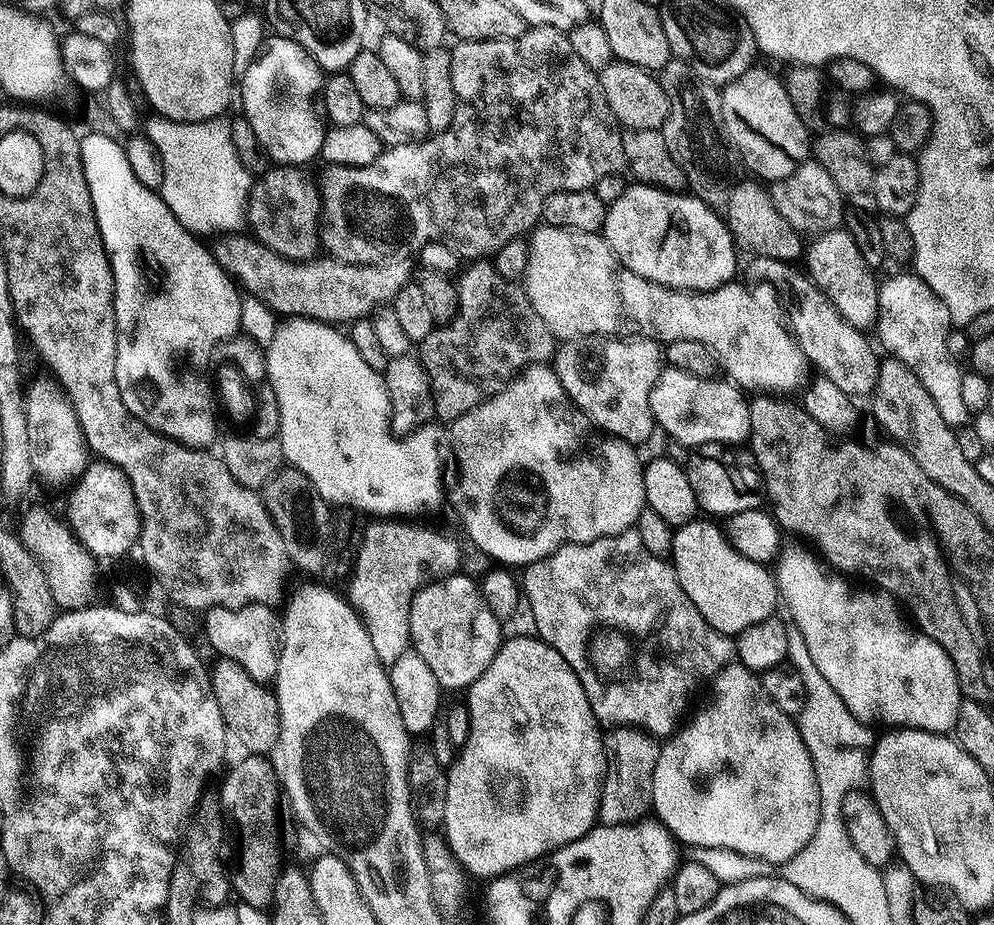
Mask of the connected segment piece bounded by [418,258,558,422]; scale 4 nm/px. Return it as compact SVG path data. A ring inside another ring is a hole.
M480 258L469 264L472 265L469 268L467 265L458 278L460 309L456 311L456 317L449 324L433 328L418 344L418 359L430 378L435 419L440 422L454 421L462 414L474 410L474 406L501 392L529 364L551 361L558 347L556 337L548 329L548 324L538 318L527 292L519 283L502 278L495 263L487 259Z

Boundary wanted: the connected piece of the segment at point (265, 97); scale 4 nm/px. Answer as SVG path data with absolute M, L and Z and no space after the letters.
M272 34L265 39L264 45L258 50L258 54L250 62L250 66L246 66L246 74L239 77L238 91L242 94L242 106L244 107L242 116L250 122L250 130L254 130L254 134L258 134L258 142L262 142L264 152L268 156L269 161L275 162L280 166L308 166L308 163L313 159L314 161L319 157L322 150L322 142L324 141L324 134L326 131L326 120L322 115L321 105L318 103L320 99L320 90L324 87L324 76L322 69L306 49L298 42L294 42L288 36L279 34Z

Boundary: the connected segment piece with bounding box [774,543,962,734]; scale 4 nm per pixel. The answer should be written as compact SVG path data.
M803 543L800 544L792 544L789 548L787 546L780 548L774 560L776 591L779 599L782 601L783 607L785 604L788 607L789 614L792 615L791 623L802 634L802 638L806 638L806 650L810 650L810 658L814 658L814 666L818 670L818 674L822 674L822 678L826 678L826 682L830 682L830 686L836 691L838 698L842 698L842 702L846 702L848 709L861 722L871 722L873 725L888 724L884 726L895 726L897 728L920 728L923 732L951 733L956 726L958 706L962 699L962 693L960 683L956 677L956 671L952 665L952 659L948 657L946 650L942 650L942 646L938 646L938 642L934 642L927 634L909 623L895 596L891 596L889 592L873 590L868 586L860 586L864 588L852 589L847 584L849 581L841 573L829 567L815 551L807 550L808 552L804 552L805 545Z

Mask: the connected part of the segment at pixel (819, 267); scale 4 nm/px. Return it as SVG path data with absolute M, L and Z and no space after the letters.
M846 230L822 232L813 240L816 241L809 243L806 248L806 274L819 286L822 294L834 302L838 314L842 314L850 326L861 330L871 329L880 313L878 276L872 273L873 265L864 257L864 252L858 250L854 238Z

